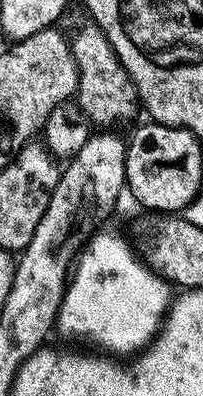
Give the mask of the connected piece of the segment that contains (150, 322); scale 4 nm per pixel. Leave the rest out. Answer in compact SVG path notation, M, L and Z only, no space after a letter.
M95 232L82 247L72 269L72 276L62 297L62 306L58 308L57 328L76 337L87 337L95 341L102 349L112 353L128 353L145 343L158 327L162 312L166 309L167 282L156 276L134 252L125 236L117 237L114 233Z

